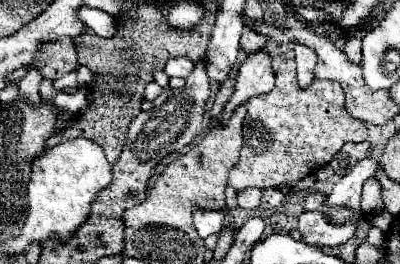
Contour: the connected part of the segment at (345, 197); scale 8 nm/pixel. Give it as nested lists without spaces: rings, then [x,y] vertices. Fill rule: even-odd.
[[[366,156],[364,160],[360,160],[344,178],[340,178],[332,192],[326,196],[326,202],[322,208],[314,210],[314,212],[304,212],[300,214],[298,218],[298,230],[302,234],[302,240],[306,244],[312,244],[312,246],[340,246],[344,244],[350,236],[354,236],[354,230],[356,230],[356,224],[358,220],[362,218],[362,212],[360,212],[360,194],[362,194],[362,186],[368,178],[374,178],[376,170],[378,170],[378,160]]]

